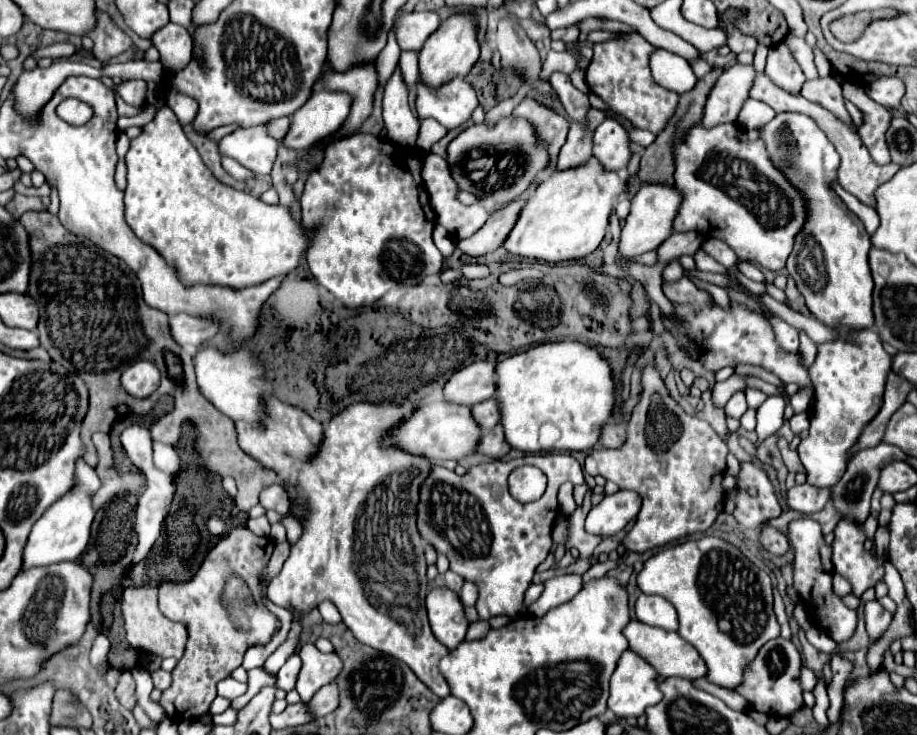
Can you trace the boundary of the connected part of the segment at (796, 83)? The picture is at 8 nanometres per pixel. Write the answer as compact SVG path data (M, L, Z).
M778 44L770 48L768 62L766 62L766 76L790 94L800 94L802 84L806 82L800 64L794 60L786 44Z

